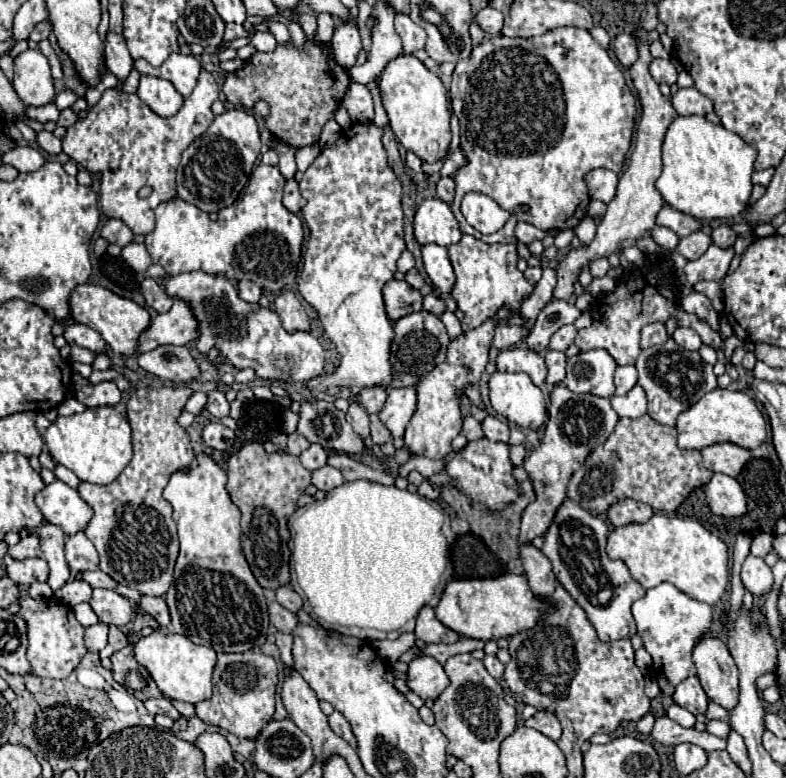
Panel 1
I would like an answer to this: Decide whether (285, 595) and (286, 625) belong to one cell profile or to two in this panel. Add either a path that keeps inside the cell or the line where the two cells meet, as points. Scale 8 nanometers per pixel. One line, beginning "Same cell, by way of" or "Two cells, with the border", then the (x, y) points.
Two cells, with the border (272, 598), (285, 607), (285, 609), (289, 609), (289, 611), (297, 614)

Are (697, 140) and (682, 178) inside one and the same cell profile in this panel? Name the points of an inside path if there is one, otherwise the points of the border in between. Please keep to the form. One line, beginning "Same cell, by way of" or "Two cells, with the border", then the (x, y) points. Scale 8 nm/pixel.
Same cell, by way of (690, 164)

